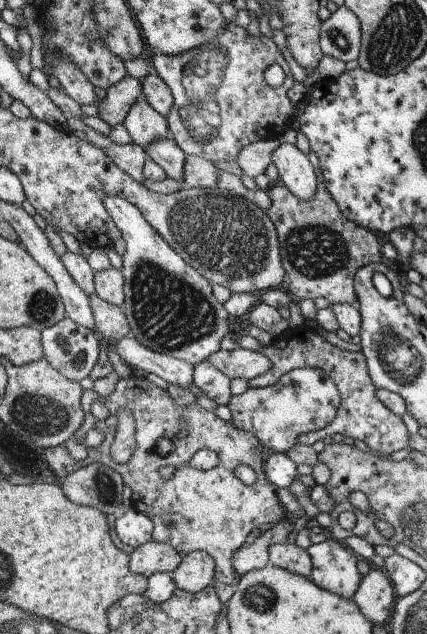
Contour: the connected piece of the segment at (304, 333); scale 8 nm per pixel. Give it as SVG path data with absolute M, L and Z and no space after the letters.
M305 324L288 329L278 336L262 351L273 365L267 373L249 380L249 387L264 388L277 383L283 375L297 368L315 368L325 372L335 383L340 395L340 406L337 409L335 419L323 429L314 432L307 432L298 437L299 443L306 446L323 445L333 435L353 437L366 443L372 453L376 455L390 455L397 450L405 451L409 448L410 433L405 423L396 413L387 409L381 400L376 396L376 385L371 379L365 361L365 354L360 351L346 351L326 342L316 329Z

